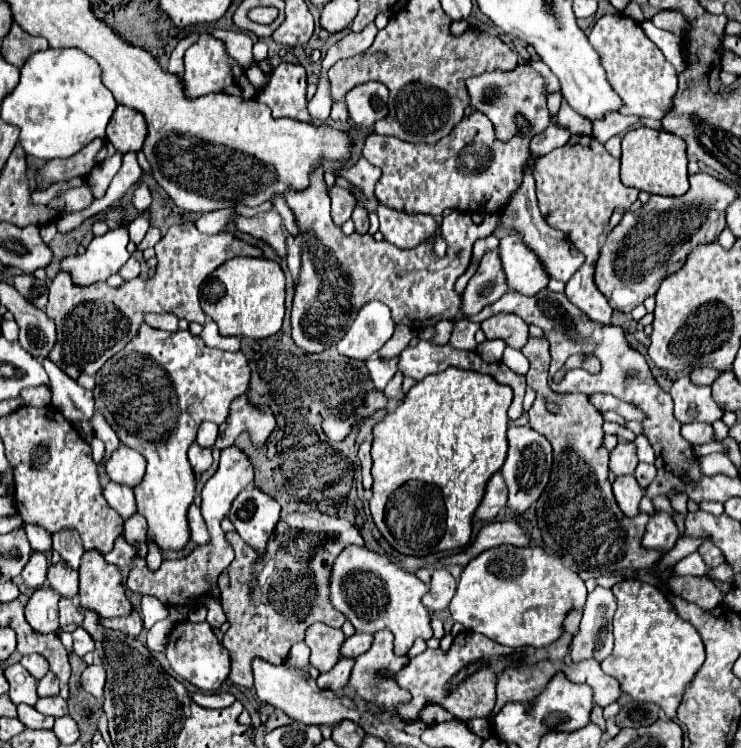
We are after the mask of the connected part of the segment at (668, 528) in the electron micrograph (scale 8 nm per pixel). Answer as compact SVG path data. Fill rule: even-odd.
M656 513L648 523L648 529L644 535L644 545L648 549L668 553L668 549L672 549L672 545L676 545L678 539L680 539L680 533L674 525L674 519L666 513Z

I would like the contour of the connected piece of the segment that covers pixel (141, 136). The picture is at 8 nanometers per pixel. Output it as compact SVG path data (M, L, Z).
M118 105L116 113L112 115L106 131L110 143L118 153L138 153L144 147L146 141L146 119L142 113L130 107Z

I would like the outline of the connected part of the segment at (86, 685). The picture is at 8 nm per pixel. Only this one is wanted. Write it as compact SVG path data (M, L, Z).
M92 663L84 669L82 677L80 677L80 685L84 691L88 691L90 695L94 695L96 699L102 697L102 689L104 689L104 681L106 681L106 673L102 663Z

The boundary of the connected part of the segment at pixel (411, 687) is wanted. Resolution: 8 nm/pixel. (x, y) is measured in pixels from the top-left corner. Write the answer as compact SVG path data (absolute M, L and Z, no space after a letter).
M462 631L454 637L452 647L444 653L440 649L426 649L422 655L414 657L398 675L398 685L412 693L412 701L400 705L396 713L402 719L412 721L416 713L428 703L440 703L454 719L472 721L476 717L488 717L492 713L492 705L496 705L496 677L504 669L520 669L520 665L536 665L540 661L562 661L568 655L572 635L564 633L558 641L548 647L506 647L500 645L480 633Z

